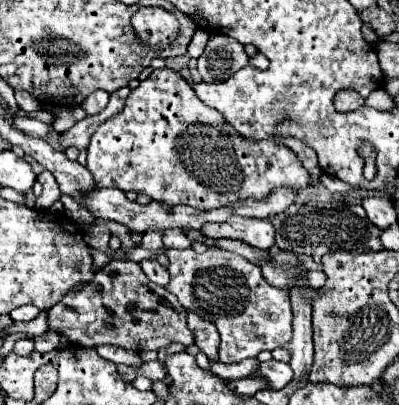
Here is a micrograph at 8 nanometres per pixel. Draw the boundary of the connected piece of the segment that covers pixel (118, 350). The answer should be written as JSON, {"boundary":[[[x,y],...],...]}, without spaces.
{"boundary":[[[102,345],[96,347],[98,355],[112,361],[112,363],[120,363],[120,365],[130,365],[130,367],[140,367],[142,359],[138,357],[138,353],[122,349],[122,347],[112,347],[112,345]]]}

